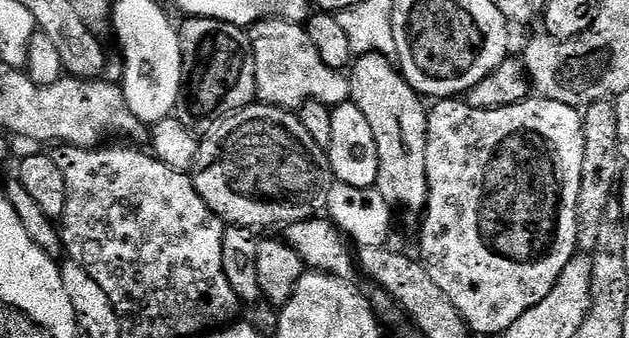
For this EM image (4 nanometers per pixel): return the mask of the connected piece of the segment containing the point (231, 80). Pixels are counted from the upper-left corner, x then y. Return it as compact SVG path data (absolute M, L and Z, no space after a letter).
M186 16L184 20L179 25L183 92L175 115L183 127L201 135L257 101L255 59L249 34L242 26L210 17Z

